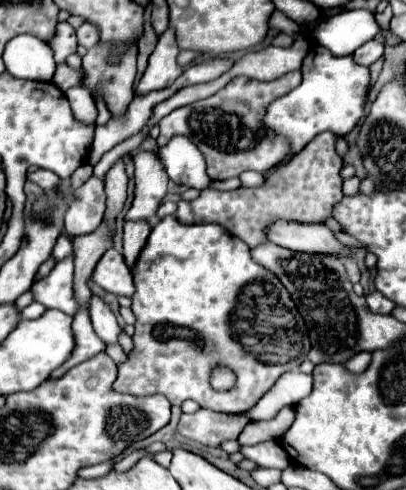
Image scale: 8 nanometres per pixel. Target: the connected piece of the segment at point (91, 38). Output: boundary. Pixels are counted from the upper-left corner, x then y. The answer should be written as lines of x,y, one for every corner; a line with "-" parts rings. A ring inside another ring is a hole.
83,22
79,28
77,28
77,40
81,46
85,48
91,48
99,42
99,28
93,24
93,22

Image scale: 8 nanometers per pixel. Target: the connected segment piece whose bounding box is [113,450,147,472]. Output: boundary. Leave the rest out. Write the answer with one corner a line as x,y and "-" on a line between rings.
135,450
128,456
126,455
122,460
114,463
113,469
117,472
125,472
133,467
134,464
145,455
147,454
144,450

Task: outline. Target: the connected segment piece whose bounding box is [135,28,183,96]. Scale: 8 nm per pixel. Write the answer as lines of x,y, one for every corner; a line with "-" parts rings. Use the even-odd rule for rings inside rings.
171,28
165,30
165,34
159,36
159,42
153,50
153,54
149,56
149,64
147,70
143,74
143,78
139,80
139,84
135,86
135,94
149,94
153,90
161,90
161,88
169,88
177,76
183,72
183,68
177,66
175,56
177,56
177,46
175,46
175,32

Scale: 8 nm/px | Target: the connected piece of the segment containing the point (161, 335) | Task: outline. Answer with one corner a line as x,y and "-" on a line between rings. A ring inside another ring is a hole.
167,216
163,220
157,222
157,226
153,226
145,248
141,250
135,268
133,268
133,276
135,276
135,294
133,294
133,304
131,310
135,314
135,334
133,334
133,350
127,354
127,360
123,364
119,364
119,374
117,380
113,382
113,390
121,392
121,394
131,394
131,396
151,396
151,394
163,394
167,396
167,400
171,404
183,404
183,400
195,400
199,406
203,408
211,408
217,412
247,412
249,408
253,408
257,404
257,400
275,384
275,380
287,372
287,370
295,370
309,354
311,350
311,342
307,336
307,328
305,322
301,318
301,314
297,312
295,302
291,300
289,292
285,290
285,286
275,278
275,274
271,274
269,270
265,270
263,266
255,264
251,254
249,254
249,246
235,238
233,234
229,234
223,226
219,224
193,224
193,226
185,226
181,222
177,222
173,216
-
215,366
229,366
229,370
235,374
235,386
231,390
213,390
209,380
213,374

